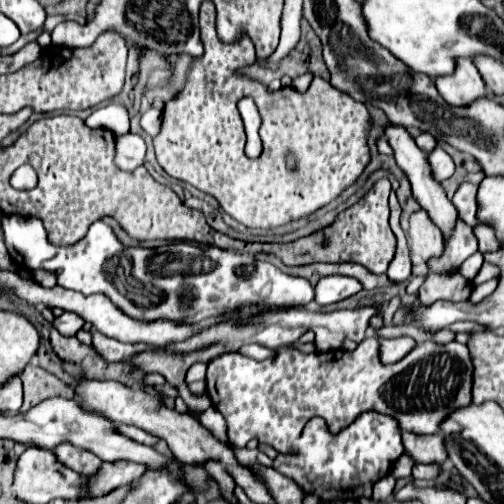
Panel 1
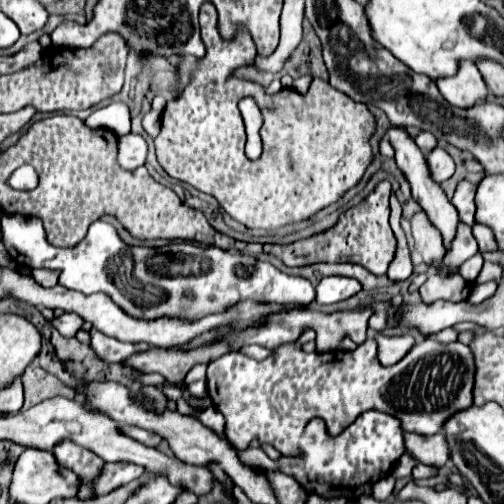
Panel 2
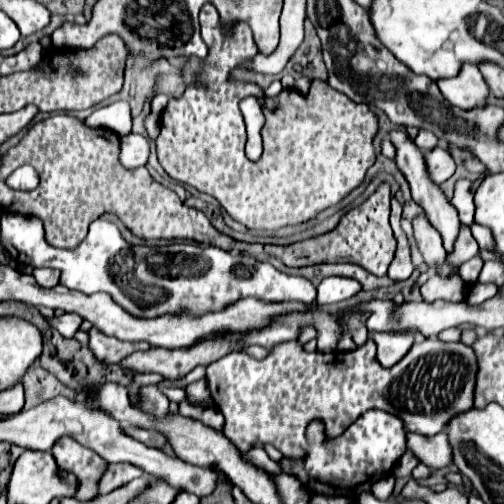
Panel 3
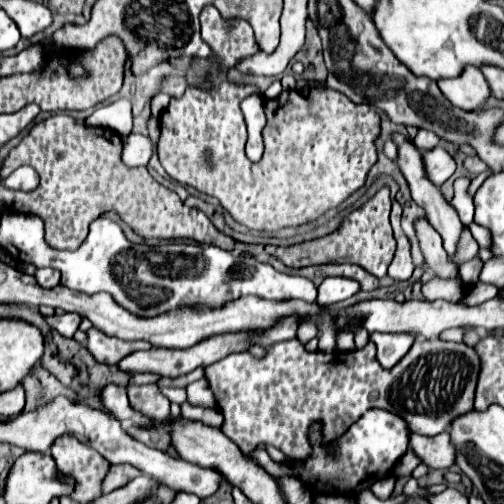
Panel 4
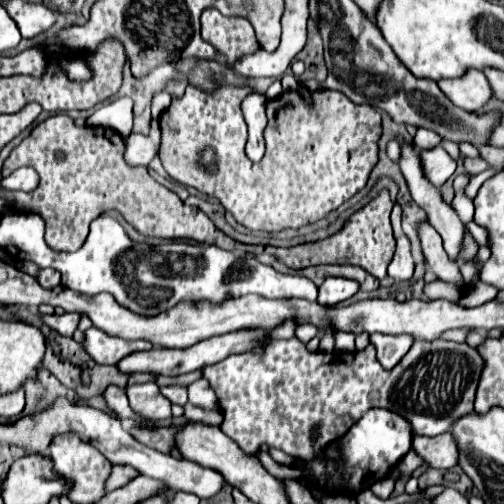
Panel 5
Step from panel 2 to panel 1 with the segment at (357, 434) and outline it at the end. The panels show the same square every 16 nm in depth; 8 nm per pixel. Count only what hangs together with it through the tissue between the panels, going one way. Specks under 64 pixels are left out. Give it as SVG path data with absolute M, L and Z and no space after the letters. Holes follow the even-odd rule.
M372 410L360 414L356 422L336 436L328 432L324 420L312 418L296 444L296 454L280 454L274 460L274 468L296 480L306 494L316 494L324 500L356 500L360 496L370 496L372 484L388 476L388 470L402 454L404 444L398 420Z

